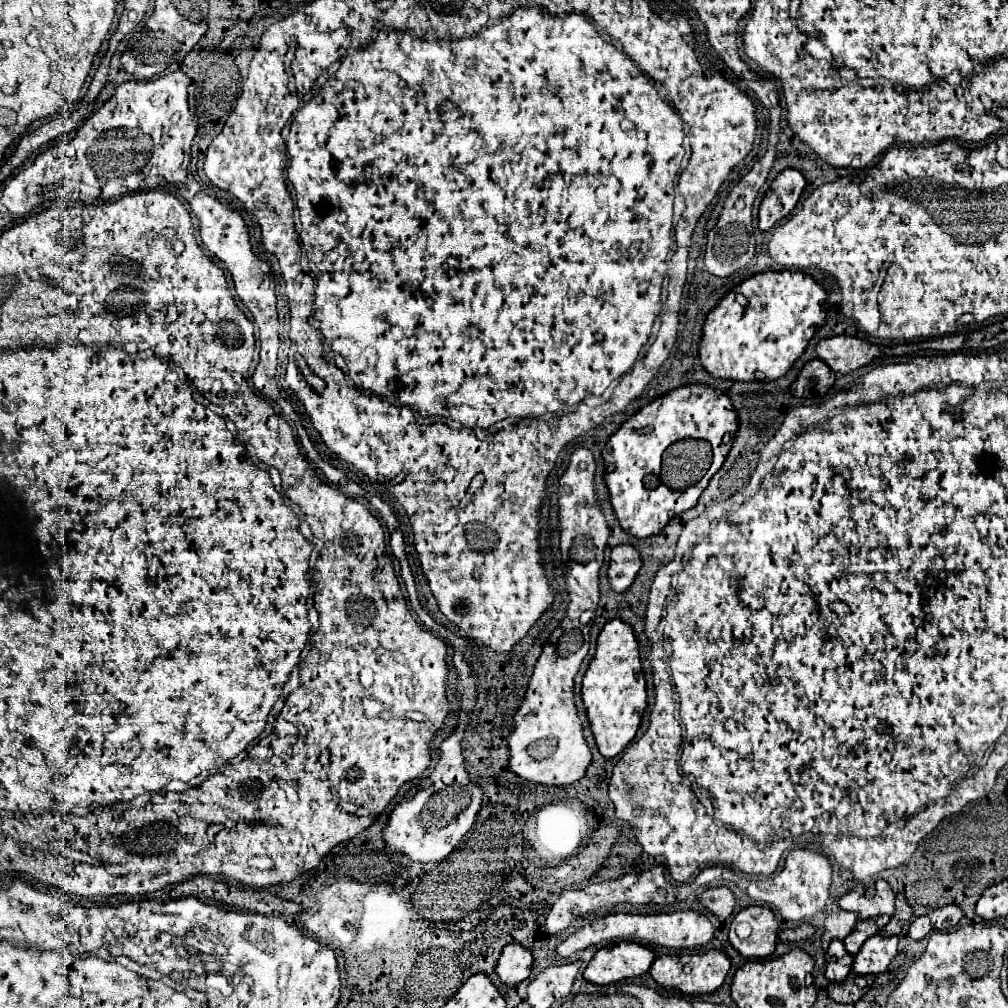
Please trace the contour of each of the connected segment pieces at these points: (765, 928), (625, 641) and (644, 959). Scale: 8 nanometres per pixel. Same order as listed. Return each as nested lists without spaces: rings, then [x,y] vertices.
[[[747,906],[747,908],[743,908],[733,918],[733,926],[739,924],[739,922],[747,922],[753,928],[753,932],[747,940],[737,938],[735,930],[729,932],[729,942],[733,944],[735,950],[739,950],[739,954],[743,958],[757,960],[757,958],[767,958],[775,952],[779,924],[777,924],[773,912],[767,906]]]
[[[621,618],[609,620],[597,640],[595,658],[583,678],[583,702],[587,706],[587,718],[591,722],[597,748],[605,758],[617,756],[637,734],[643,712],[647,710],[645,680],[637,680],[635,672],[641,670],[639,642],[635,630]]]
[[[619,942],[611,948],[601,948],[585,968],[585,980],[593,984],[611,984],[625,978],[645,974],[655,960],[653,950],[637,942]]]

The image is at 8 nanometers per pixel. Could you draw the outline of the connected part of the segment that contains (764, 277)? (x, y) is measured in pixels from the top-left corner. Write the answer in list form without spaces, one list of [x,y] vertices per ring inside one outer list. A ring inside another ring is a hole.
[[[761,272],[755,274],[751,278],[747,278],[745,282],[741,282],[735,290],[731,290],[719,304],[715,310],[711,310],[711,314],[705,320],[703,326],[703,338],[699,342],[699,354],[701,354],[701,362],[705,366],[705,370],[715,376],[715,378],[723,378],[723,380],[757,380],[755,372],[763,372],[765,380],[777,380],[783,374],[787,374],[787,370],[795,364],[795,360],[807,350],[809,340],[813,338],[813,334],[817,332],[819,326],[825,324],[825,316],[829,310],[829,300],[827,300],[827,292],[825,288],[815,282],[809,274],[805,272]],[[737,292],[743,292],[749,298],[749,306],[739,306],[739,302],[735,300]]]

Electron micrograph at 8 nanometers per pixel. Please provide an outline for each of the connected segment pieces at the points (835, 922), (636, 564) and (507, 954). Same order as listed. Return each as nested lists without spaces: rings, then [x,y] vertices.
[[[841,910],[841,912],[837,912],[837,914],[827,916],[827,920],[825,920],[825,932],[823,932],[823,936],[821,936],[823,948],[827,950],[829,944],[831,944],[831,940],[835,940],[835,938],[837,938],[837,940],[845,940],[845,936],[855,930],[857,922],[859,922],[859,916],[857,916],[855,912],[845,912],[845,910]]]
[[[621,544],[621,546],[613,548],[611,564],[609,564],[611,588],[615,592],[625,592],[633,584],[641,566],[643,566],[641,554],[631,544]]]
[[[509,944],[503,948],[503,954],[497,962],[495,972],[507,986],[517,986],[519,982],[527,980],[533,968],[531,952],[521,944]]]

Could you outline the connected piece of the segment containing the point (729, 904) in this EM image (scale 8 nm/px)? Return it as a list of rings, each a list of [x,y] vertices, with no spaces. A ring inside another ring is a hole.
[[[719,886],[719,888],[709,888],[701,894],[701,902],[719,918],[727,920],[733,914],[735,908],[735,896],[729,888]]]

